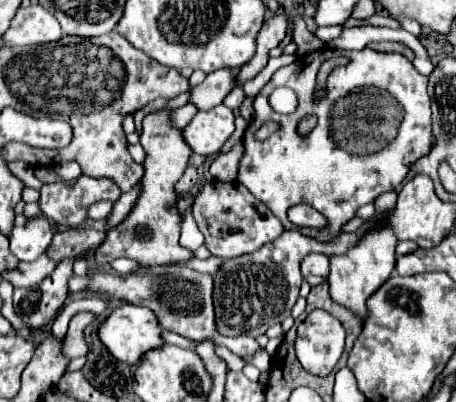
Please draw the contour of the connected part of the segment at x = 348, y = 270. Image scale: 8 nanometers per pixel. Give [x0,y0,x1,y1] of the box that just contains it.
[328,227,398,325]

